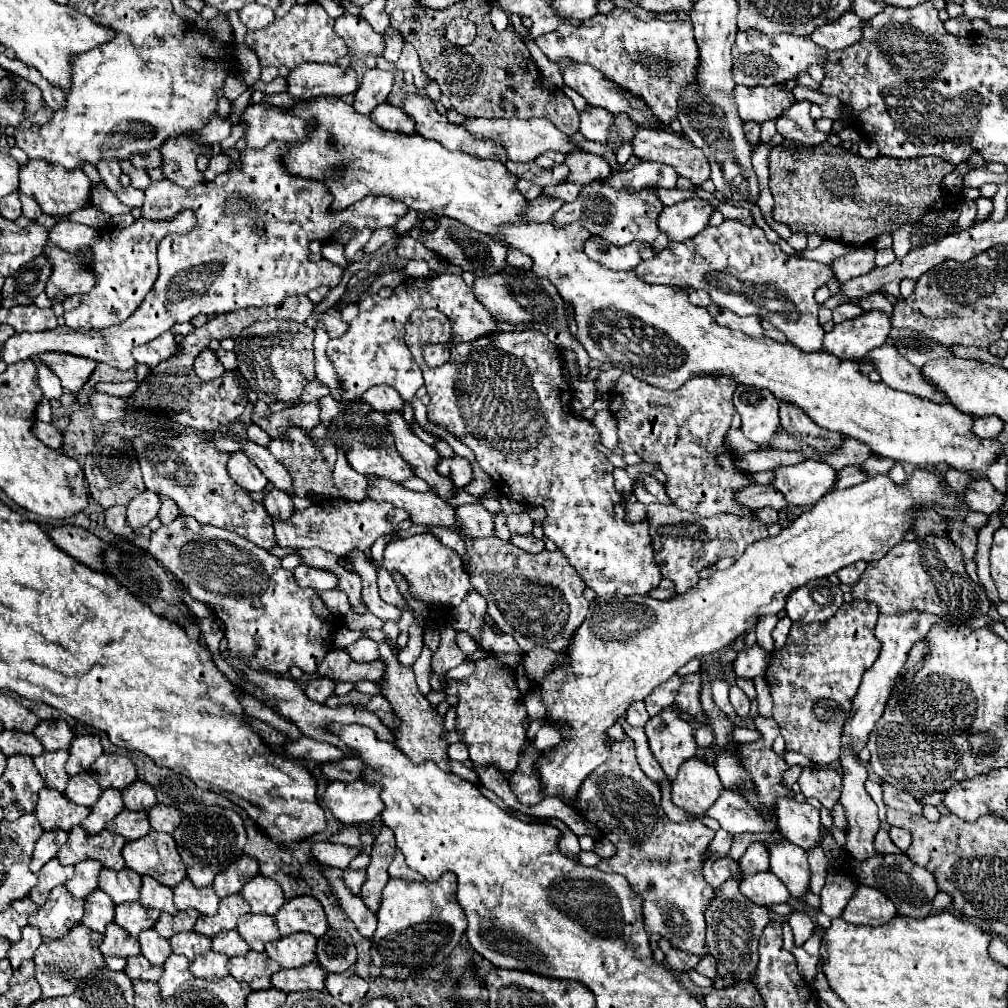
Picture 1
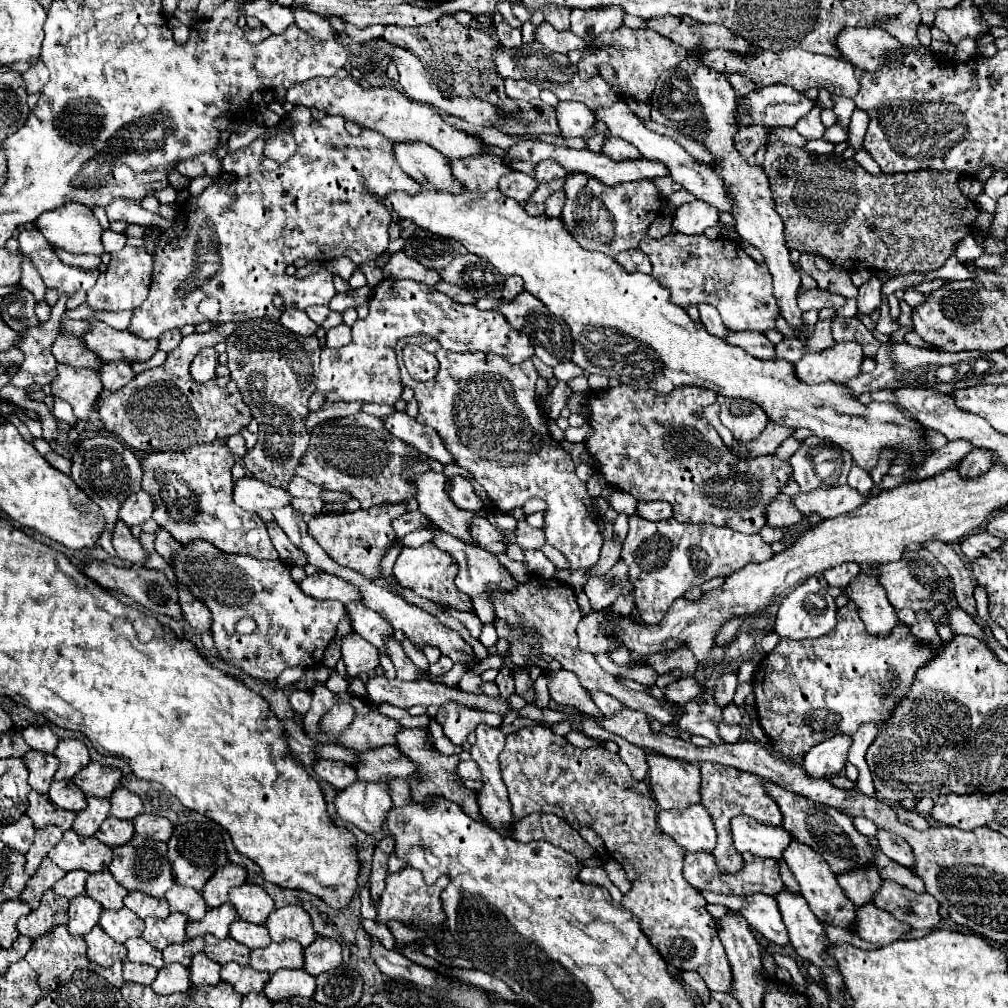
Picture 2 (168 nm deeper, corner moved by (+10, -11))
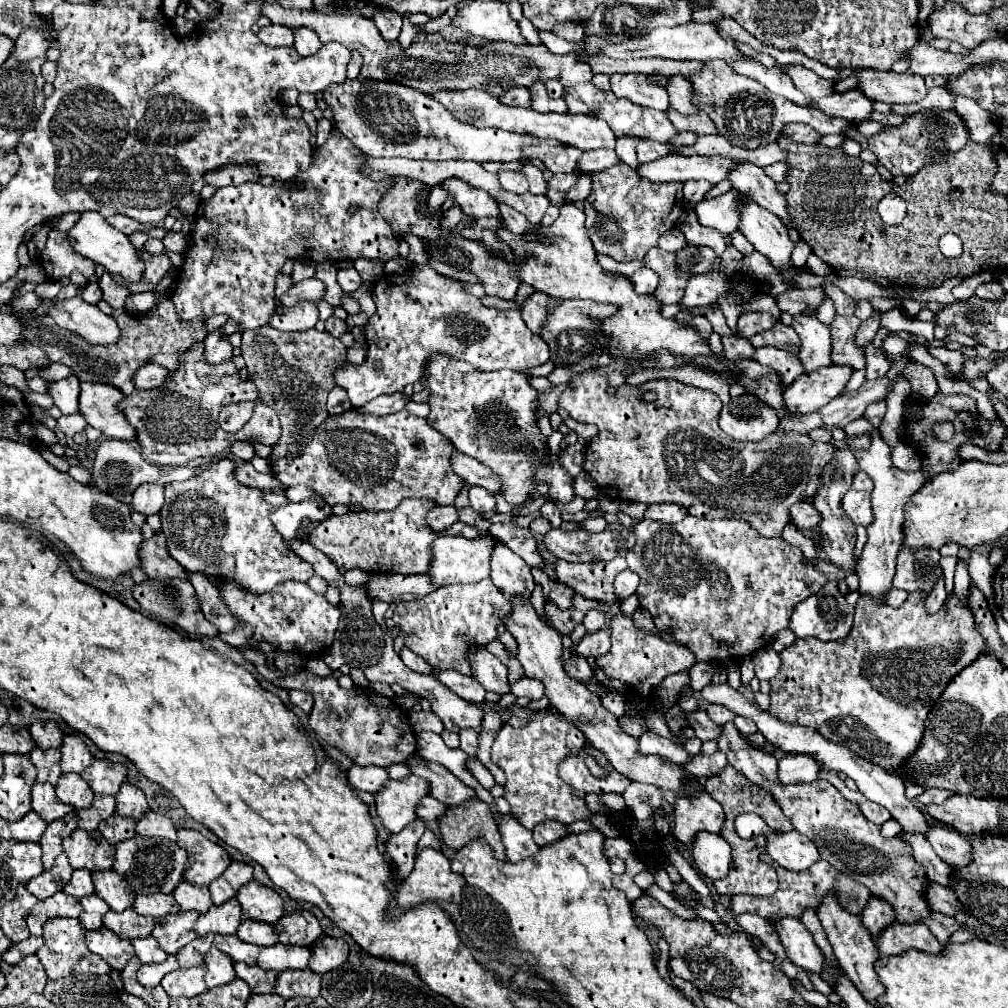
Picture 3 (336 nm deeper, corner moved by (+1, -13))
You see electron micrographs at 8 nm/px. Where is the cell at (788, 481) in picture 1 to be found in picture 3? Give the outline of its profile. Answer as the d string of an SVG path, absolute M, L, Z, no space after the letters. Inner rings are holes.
M849 490L843 500L843 510L847 518L851 518L855 524L869 526L873 522L873 510L871 510L871 494L869 492L857 492Z

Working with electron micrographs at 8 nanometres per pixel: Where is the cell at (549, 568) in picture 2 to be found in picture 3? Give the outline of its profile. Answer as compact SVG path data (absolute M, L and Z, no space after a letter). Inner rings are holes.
M615 556L607 564L573 564L573 562L555 562L555 578L573 590L577 590L581 596L599 600L599 602L617 602L617 596L613 592L613 580L615 574L625 570L625 556Z

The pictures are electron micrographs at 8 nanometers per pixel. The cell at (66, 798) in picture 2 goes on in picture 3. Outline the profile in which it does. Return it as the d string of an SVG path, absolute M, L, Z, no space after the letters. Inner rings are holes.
M63 774L59 778L59 800L81 810L91 806L93 802L93 792L89 784L79 776L79 774Z

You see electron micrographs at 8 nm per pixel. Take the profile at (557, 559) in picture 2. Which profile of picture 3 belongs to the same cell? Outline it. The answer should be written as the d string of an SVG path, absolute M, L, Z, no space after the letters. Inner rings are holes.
M575 594L573 598L573 606L577 608L577 610L587 613L592 609L596 609L599 607L599 603L596 600L587 600L579 594Z

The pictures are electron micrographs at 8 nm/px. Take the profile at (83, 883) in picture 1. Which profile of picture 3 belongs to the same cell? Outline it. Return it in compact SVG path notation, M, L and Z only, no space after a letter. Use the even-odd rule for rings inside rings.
M73 870L73 876L69 880L69 884L63 888L65 894L75 896L75 898L83 898L93 894L93 880L91 880L91 872L89 870Z

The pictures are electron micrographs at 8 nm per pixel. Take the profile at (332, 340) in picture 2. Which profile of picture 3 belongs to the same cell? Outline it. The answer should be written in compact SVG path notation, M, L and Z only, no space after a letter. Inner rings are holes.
M355 342L353 346L347 348L347 360L351 364L361 364L365 360L365 354L367 354L367 350L365 350L365 346L361 342Z

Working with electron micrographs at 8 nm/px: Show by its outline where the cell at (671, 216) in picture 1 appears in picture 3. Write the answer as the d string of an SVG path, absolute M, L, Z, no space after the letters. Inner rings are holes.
M727 192L717 198L705 198L695 206L695 214L701 226L709 226L719 230L723 236L737 230L739 214L737 214L737 194Z

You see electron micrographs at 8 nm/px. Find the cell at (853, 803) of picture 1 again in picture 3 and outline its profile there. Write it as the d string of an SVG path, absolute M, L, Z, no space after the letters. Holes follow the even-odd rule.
M871 896L871 902L867 902L861 914L861 920L869 928L869 932L877 936L885 926L889 926L895 920L895 912L891 910L891 906L887 906L887 902L883 902L883 898Z

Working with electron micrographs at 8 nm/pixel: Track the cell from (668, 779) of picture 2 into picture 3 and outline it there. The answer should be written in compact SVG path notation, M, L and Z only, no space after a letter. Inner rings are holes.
M705 788L703 794L695 794L695 798L687 798L685 794L677 796L673 804L673 818L675 818L673 834L683 844L691 844L693 836L699 830L719 834L725 820L723 808L707 794Z

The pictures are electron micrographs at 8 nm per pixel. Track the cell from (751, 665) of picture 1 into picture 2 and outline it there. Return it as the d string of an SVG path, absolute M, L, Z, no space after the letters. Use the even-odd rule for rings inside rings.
M728 672L724 674L718 682L716 682L716 692L714 692L714 700L720 708L724 708L726 704L732 702L734 698L734 692L736 692L736 686L738 686L738 680L736 680L736 674L734 672Z

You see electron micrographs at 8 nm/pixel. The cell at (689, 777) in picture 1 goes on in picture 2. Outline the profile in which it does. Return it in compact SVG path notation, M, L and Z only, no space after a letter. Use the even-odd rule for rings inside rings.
M700 804L686 812L658 812L658 826L686 852L712 852L716 846L714 824Z

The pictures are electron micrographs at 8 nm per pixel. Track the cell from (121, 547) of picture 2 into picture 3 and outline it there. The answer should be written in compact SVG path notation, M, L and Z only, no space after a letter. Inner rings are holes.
M157 532L155 538L143 542L143 566L141 570L149 578L185 578L183 566L167 554L167 544L163 532Z

